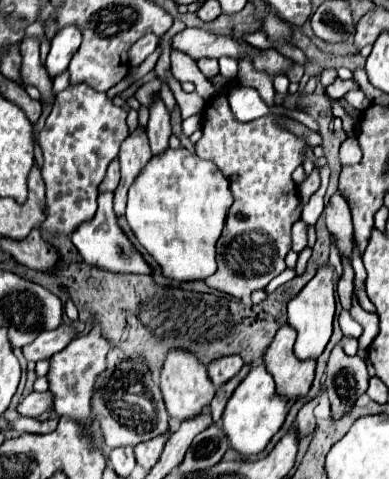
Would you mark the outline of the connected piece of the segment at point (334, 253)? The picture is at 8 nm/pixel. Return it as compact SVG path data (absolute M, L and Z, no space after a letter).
M330 234L330 239L331 239L331 245L330 245L329 264L334 266L336 276L340 278L343 271L341 258L338 255L338 250L336 249L336 246L334 243L335 239L332 234Z

